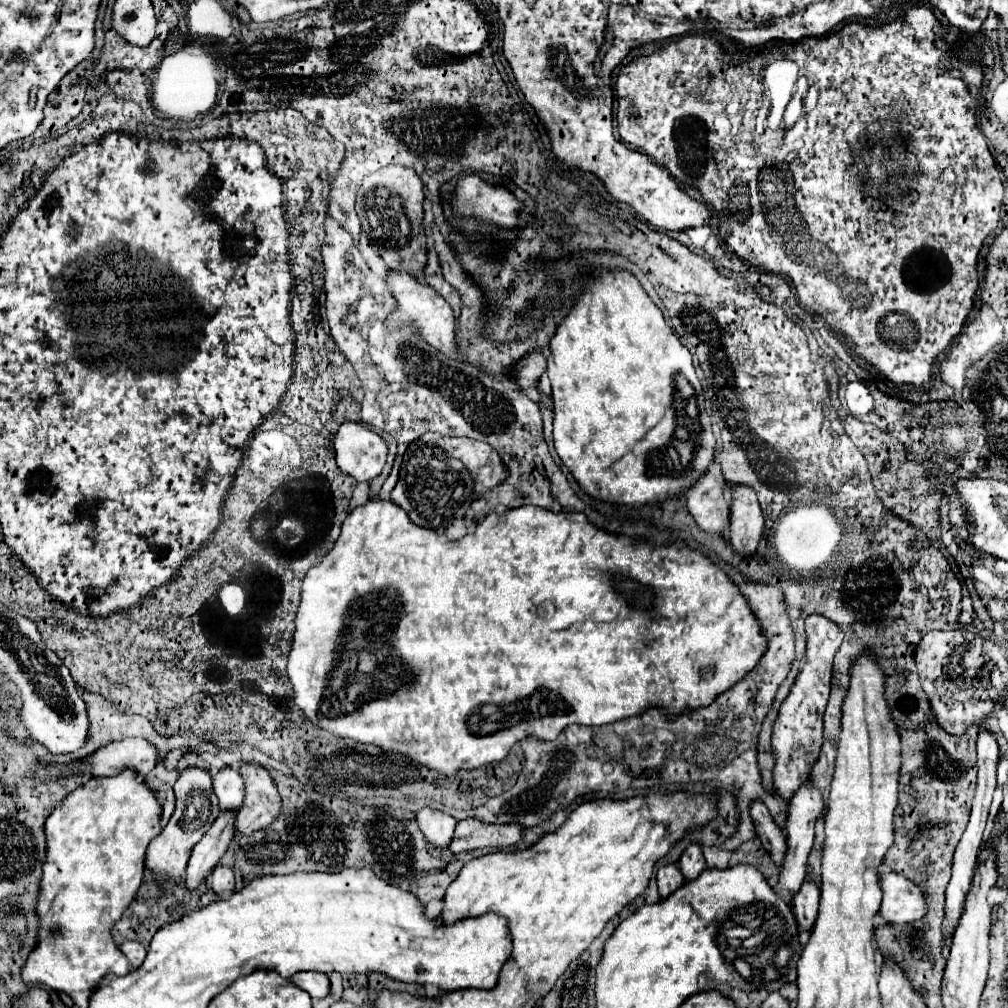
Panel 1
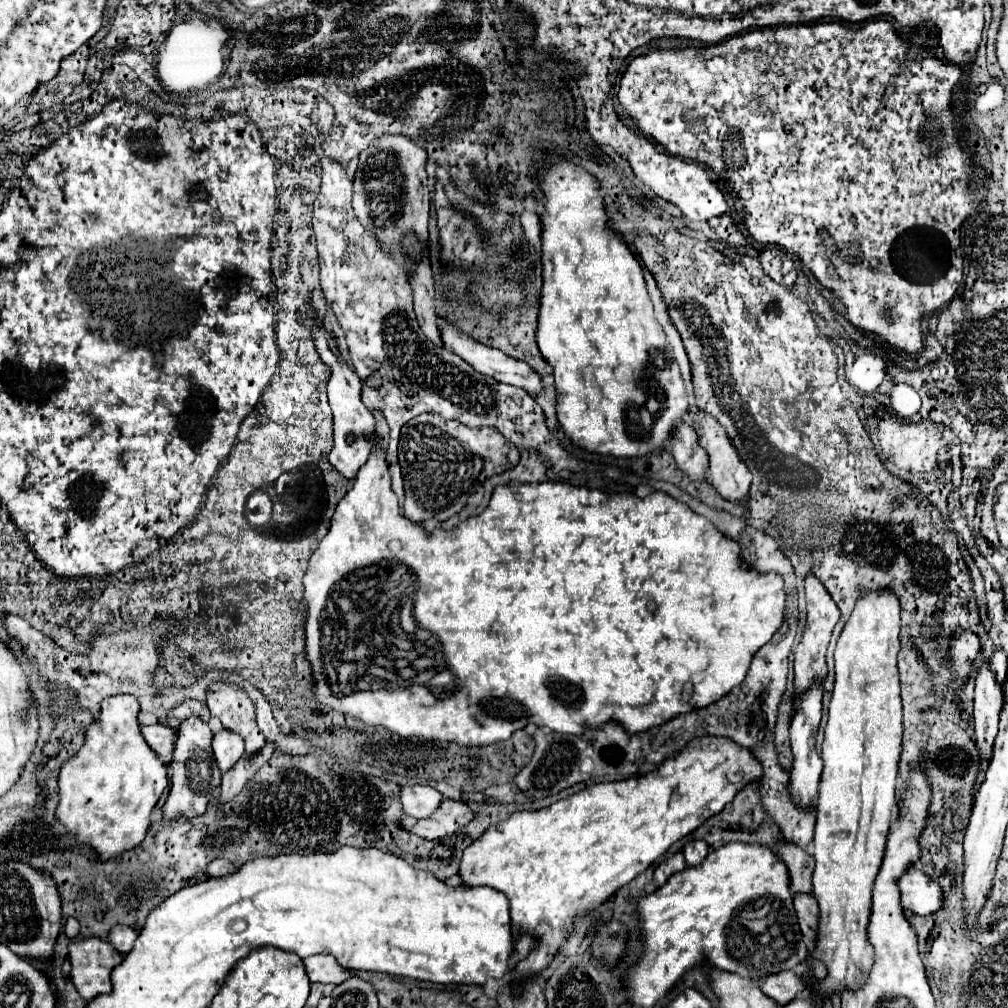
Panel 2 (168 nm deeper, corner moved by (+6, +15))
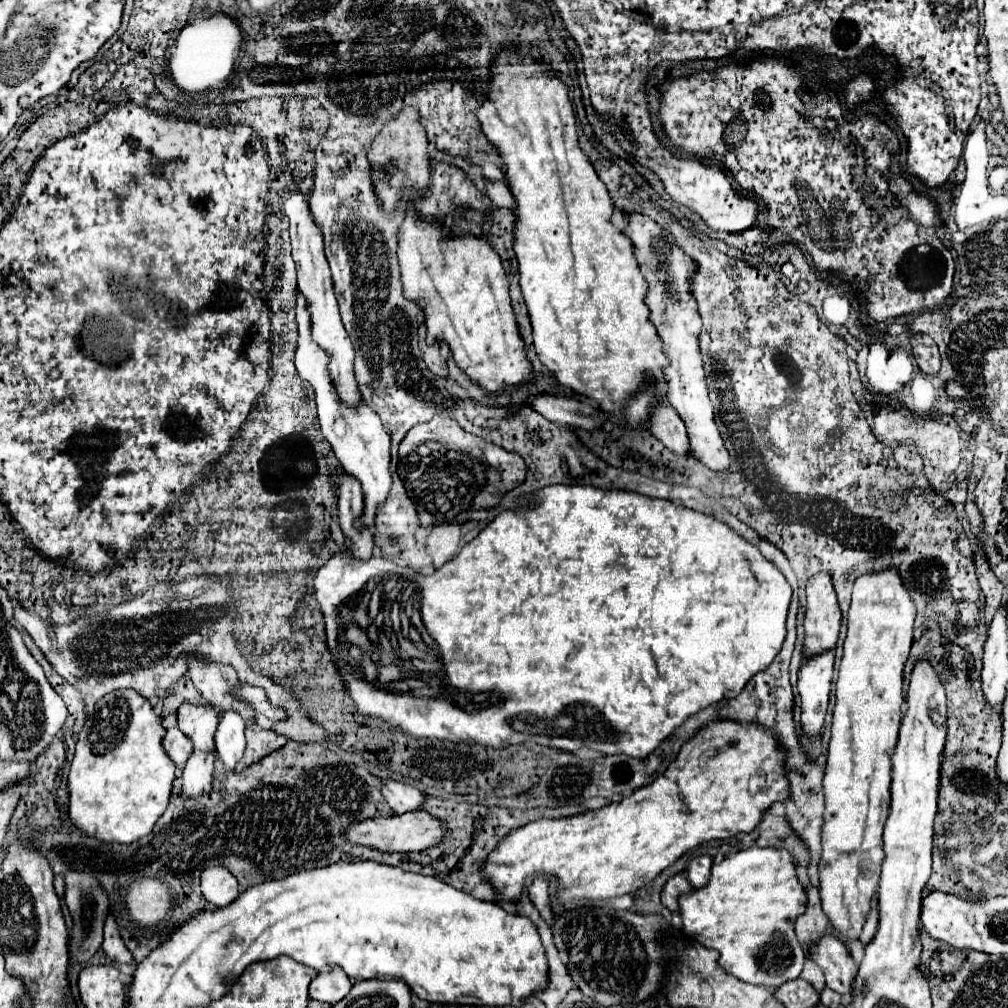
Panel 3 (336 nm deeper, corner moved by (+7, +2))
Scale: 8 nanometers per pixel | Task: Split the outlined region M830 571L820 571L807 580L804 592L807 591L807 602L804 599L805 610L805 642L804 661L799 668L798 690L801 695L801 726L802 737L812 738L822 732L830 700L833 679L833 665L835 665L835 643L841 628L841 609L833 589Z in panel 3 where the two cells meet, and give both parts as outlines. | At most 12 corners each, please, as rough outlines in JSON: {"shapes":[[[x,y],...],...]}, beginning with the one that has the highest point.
{"shapes":[[[830,571],[807,580],[804,657],[835,650],[841,609]],[[835,650],[806,657],[799,668],[802,737],[822,732]]]}

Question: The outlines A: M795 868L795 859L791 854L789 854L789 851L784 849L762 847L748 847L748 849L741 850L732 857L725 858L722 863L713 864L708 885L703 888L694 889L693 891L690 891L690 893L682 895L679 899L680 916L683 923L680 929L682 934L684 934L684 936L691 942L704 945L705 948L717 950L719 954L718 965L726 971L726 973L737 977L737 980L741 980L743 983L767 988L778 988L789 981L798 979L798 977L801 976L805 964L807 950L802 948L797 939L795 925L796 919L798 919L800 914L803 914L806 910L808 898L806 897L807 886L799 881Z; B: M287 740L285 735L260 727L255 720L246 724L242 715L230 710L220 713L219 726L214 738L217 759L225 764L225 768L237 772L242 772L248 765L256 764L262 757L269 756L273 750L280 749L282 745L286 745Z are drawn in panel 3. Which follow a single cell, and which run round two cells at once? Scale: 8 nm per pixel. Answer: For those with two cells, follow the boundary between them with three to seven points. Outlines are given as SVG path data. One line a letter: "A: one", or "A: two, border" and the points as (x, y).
A: one
B: two, border (246, 724), (244, 732), (245, 748), (235, 766), (236, 769)

